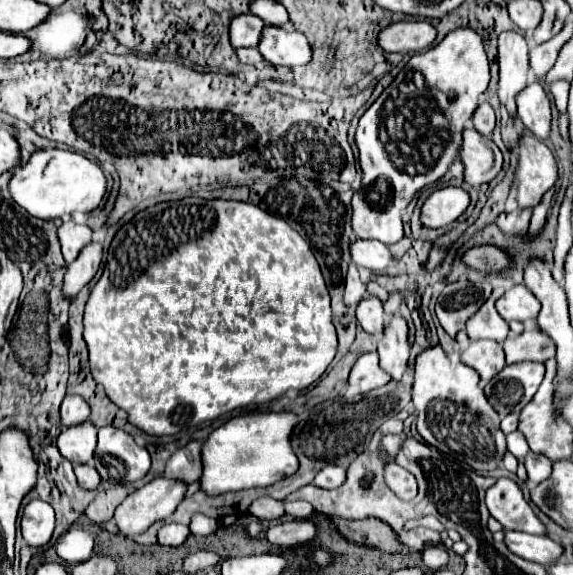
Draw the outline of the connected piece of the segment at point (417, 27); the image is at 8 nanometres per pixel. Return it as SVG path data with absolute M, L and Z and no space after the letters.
M395 22L379 32L385 52L419 52L433 44L437 30L427 22Z

